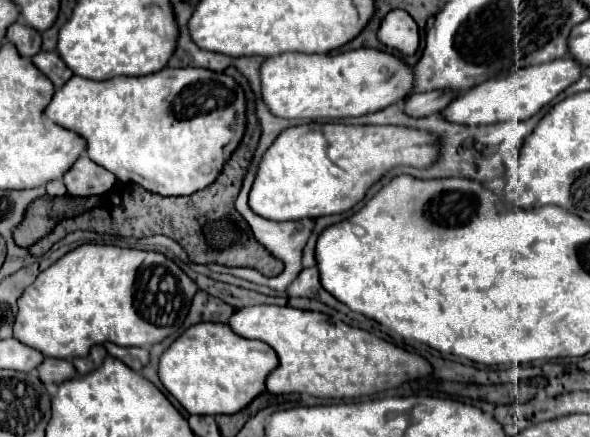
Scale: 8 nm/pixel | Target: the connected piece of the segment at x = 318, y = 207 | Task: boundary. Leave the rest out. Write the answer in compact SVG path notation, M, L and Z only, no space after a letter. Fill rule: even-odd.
M313 122L291 126L283 130L263 154L249 192L249 208L261 218L275 222L341 214L351 210L365 196L367 188L375 184L393 166L425 168L433 164L433 158L437 158L437 140L423 130L403 126L347 126L347 124L313 124ZM331 146L345 148L341 150L339 162L335 160L337 154L329 150Z

